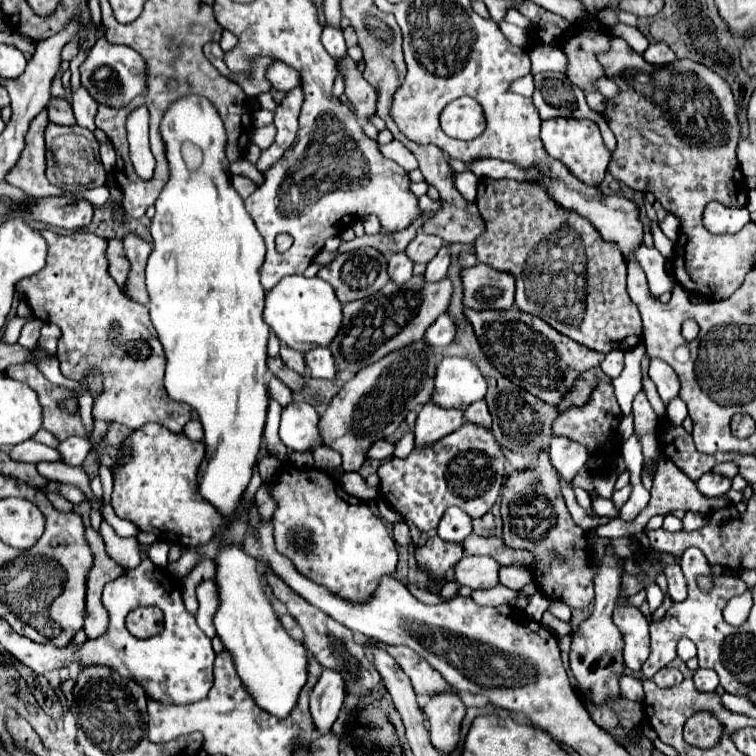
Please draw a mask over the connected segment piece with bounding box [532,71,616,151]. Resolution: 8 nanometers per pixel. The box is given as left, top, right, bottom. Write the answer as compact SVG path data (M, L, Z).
M554 71L536 73L534 81L536 81L536 89L532 99L542 119L552 119L552 117L592 119L600 125L606 147L610 147L610 151L616 149L616 139L608 129L604 117L592 111L588 103L584 103L584 93L578 87L572 87L572 83L568 83L564 73L554 73Z

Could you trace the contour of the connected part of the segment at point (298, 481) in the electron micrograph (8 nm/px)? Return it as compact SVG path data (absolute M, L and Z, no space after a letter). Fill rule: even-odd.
M284 463L268 491L276 501L272 515L276 551L288 557L298 573L310 581L358 605L374 595L384 575L394 573L398 563L396 543L382 519L372 513L366 501L348 495L328 473Z

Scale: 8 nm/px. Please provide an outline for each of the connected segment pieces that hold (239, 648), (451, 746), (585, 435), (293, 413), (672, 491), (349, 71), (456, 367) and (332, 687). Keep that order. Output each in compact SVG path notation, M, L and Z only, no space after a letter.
M222 541L214 563L218 611L212 621L216 635L232 655L242 685L252 695L254 703L262 711L286 719L298 705L302 687L308 681L308 651L302 641L290 637L282 627L272 607L270 587L262 581L264 575L258 571L258 561L244 551L242 543Z
M442 693L432 697L424 705L424 713L430 721L430 743L440 753L454 753L460 741L460 721L466 715L466 707L456 693Z
M598 381L590 393L590 399L586 405L582 407L568 407L564 413L560 413L554 423L552 423L552 435L558 435L558 437L568 437L576 443L582 443L588 453L590 453L590 459L594 459L594 453L596 453L596 459L600 461L600 465L604 465L604 469L610 469L612 463L618 459L620 455L620 441L618 439L618 425L622 421L622 409L614 397L614 387L612 383L606 383L606 381Z
M290 403L282 409L282 421L280 421L280 439L286 443L290 451L306 451L310 449L312 441L320 439L318 433L318 413L310 403Z
M660 457L660 459L658 459L656 475L654 475L654 485L652 485L652 499L650 499L650 503L638 513L638 517L632 519L632 521L628 521L628 523L632 525L632 535L638 535L638 533L644 531L648 519L654 517L654 515L668 515L668 513L672 513L674 509L694 511L694 513L704 513L704 515L706 515L710 509L714 511L714 509L724 507L724 503L730 503L730 501L728 501L726 497L722 497L722 499L708 499L708 497L700 495L700 491L696 491L696 485L694 485L692 479L688 479L670 459Z
M344 57L338 63L338 69L346 75L346 97L352 103L358 119L370 121L376 115L378 91L362 77L362 73L350 57Z
M444 357L436 367L432 403L444 409L466 409L484 399L486 381L464 357Z
M324 669L318 683L310 691L310 713L320 733L326 733L328 727L336 721L344 697L344 677L334 669Z

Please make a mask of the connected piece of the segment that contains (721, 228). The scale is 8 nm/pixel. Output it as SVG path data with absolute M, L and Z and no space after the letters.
M718 201L708 203L704 209L704 227L710 233L738 233L750 221L746 207L726 207Z

